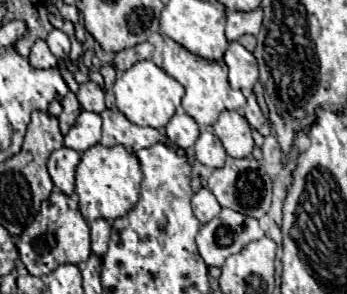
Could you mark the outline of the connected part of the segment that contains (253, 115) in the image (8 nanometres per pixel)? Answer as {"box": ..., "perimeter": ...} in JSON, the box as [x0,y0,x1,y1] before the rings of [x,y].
{"box":[244,91,266,129],"perimeter":[[[252,91],[246,93],[246,101],[248,103],[246,103],[246,109],[244,109],[244,117],[246,117],[246,121],[250,123],[252,129],[260,129],[260,125],[266,123],[266,117],[262,115],[262,111],[260,111],[260,107],[258,107],[256,97],[254,97]]]}

